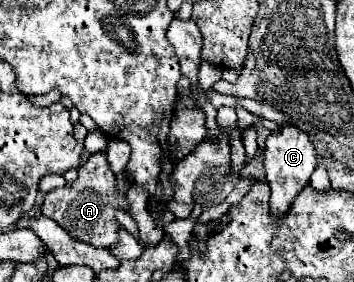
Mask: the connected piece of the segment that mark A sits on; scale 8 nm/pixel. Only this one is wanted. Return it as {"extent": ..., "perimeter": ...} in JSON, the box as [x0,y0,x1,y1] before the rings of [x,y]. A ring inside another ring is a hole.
{"extent":[42,153,126,247],"perimeter":[[[94,153],[78,169],[78,179],[74,183],[66,183],[64,187],[54,189],[44,197],[42,213],[54,219],[62,229],[66,229],[78,241],[90,243],[94,247],[112,247],[118,241],[116,233],[118,223],[114,219],[114,209],[124,207],[118,203],[126,203],[126,199],[116,195],[114,173],[106,161],[106,153]]]}

